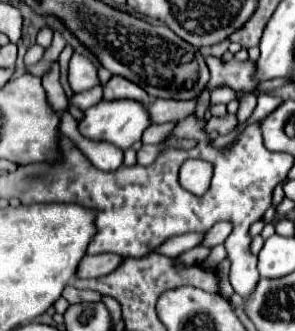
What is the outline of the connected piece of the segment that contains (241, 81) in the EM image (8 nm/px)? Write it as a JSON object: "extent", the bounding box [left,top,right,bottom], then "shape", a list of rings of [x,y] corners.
{"extent":[208,59,256,91],"shape":[[[208,59],[210,69],[210,81],[208,87],[214,89],[218,85],[228,85],[234,91],[236,89],[252,89],[252,73],[256,73],[254,61],[230,61],[226,65],[220,63],[220,59]]]}

